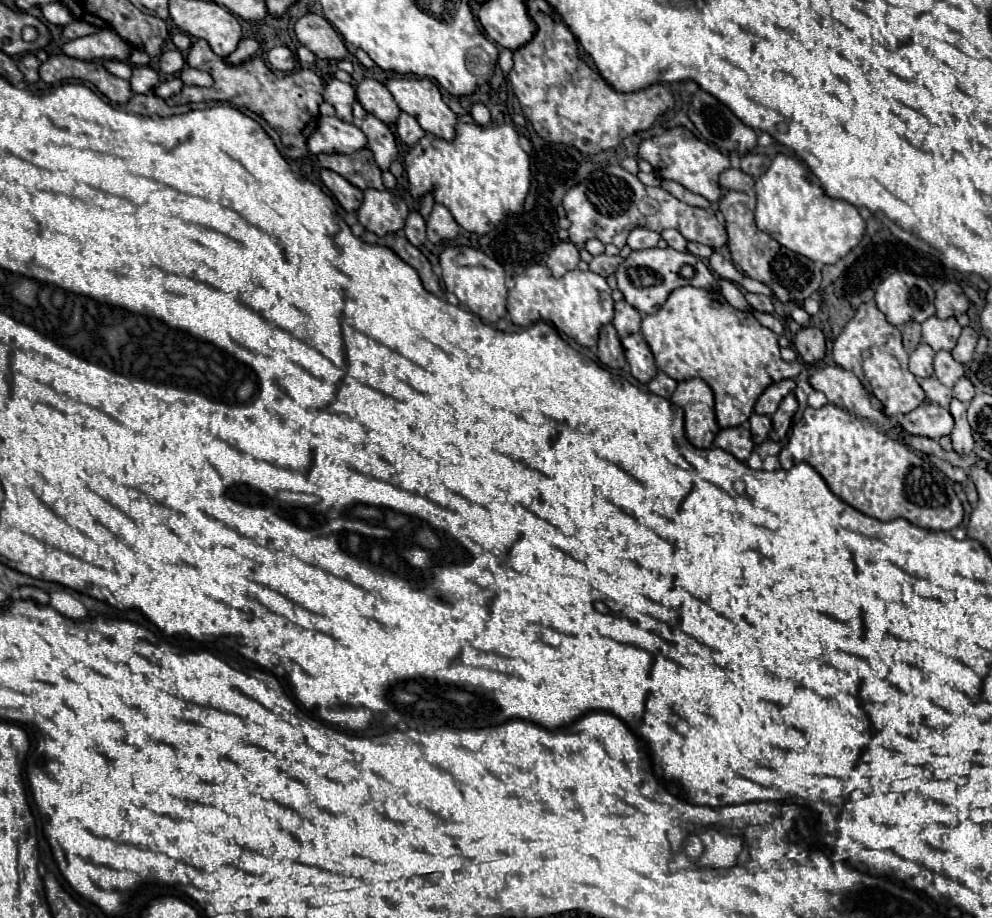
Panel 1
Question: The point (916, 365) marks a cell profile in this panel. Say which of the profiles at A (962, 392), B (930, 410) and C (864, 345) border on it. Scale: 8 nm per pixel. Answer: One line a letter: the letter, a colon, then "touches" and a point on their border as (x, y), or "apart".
A: apart
B: apart
C: touches (909, 368)

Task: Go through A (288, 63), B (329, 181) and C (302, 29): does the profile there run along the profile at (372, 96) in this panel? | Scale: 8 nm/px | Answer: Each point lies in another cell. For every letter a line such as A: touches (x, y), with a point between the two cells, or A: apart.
A: apart
B: apart
C: apart

